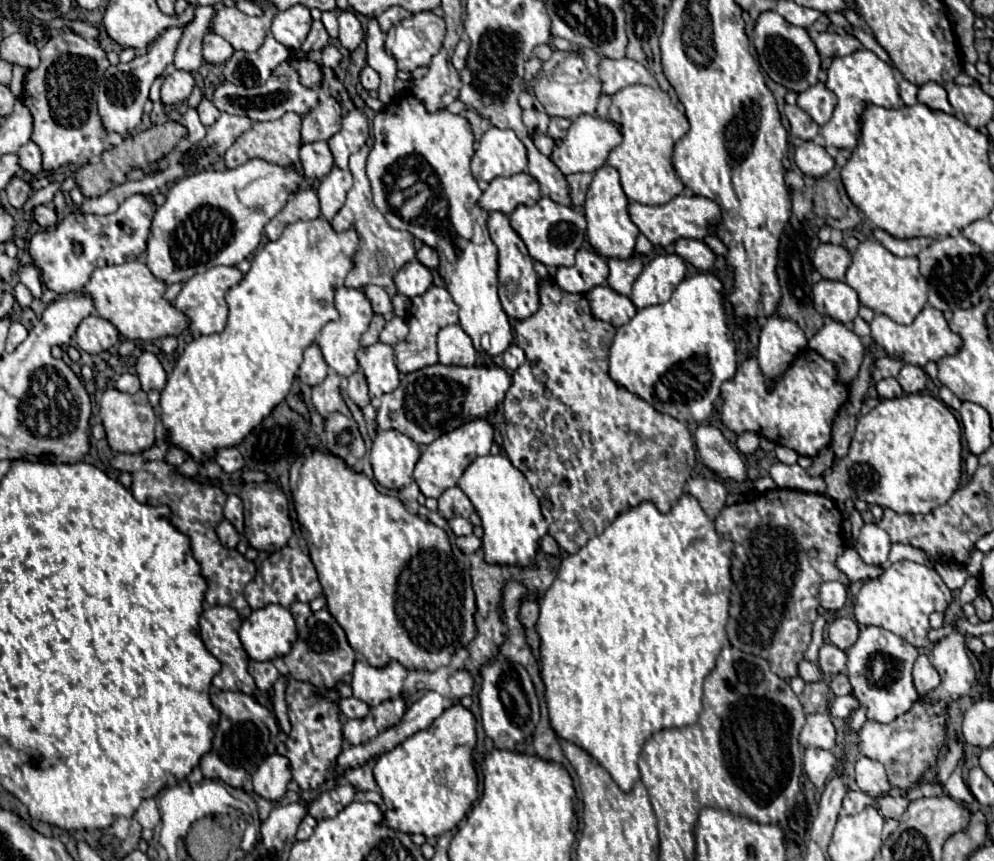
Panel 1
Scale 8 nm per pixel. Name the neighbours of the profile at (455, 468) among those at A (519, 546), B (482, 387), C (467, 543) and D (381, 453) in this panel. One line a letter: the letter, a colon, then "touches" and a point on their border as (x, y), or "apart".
A: touches (469, 464)
B: touches (459, 426)
C: apart
D: touches (414, 466)

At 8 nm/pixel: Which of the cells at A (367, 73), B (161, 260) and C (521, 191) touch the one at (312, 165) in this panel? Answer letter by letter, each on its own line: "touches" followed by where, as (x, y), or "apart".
A: apart
B: touches (302, 167)
C: apart

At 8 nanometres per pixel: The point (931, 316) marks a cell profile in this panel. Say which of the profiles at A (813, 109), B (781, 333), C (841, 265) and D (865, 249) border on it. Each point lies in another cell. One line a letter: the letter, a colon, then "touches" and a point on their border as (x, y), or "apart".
A: apart
B: apart
C: apart
D: touches (900, 322)

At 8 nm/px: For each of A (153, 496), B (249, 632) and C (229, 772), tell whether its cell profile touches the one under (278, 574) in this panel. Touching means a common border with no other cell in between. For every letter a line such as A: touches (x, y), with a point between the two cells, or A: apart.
A: touches (245, 587)
B: touches (271, 602)
C: apart

